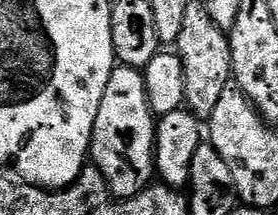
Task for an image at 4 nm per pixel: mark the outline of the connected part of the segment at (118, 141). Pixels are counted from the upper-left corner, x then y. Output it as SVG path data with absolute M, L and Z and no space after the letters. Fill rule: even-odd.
M119 65L109 75L97 123L93 123L90 160L101 171L115 199L135 197L152 184L155 172L155 126L157 118L149 107L142 72ZM152 177L152 178L151 178Z

